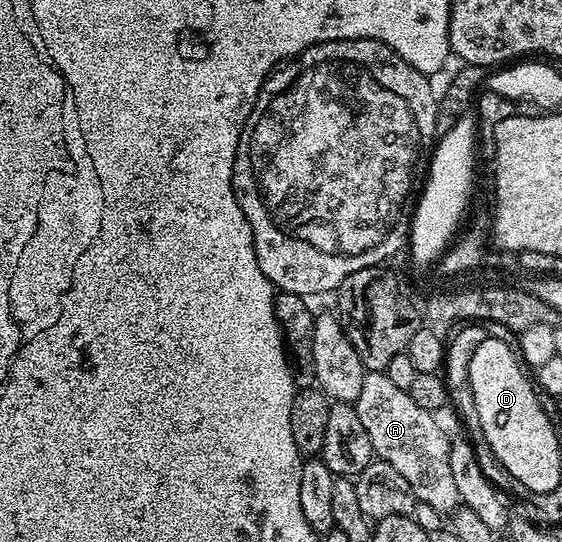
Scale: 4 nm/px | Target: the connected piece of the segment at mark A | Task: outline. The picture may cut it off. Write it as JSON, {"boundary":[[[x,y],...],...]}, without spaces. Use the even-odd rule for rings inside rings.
{"boundary":[[[385,372],[364,373],[361,396],[357,396],[353,405],[357,416],[360,417],[362,427],[368,432],[374,457],[378,461],[393,464],[393,468],[397,468],[397,472],[401,472],[401,476],[405,476],[405,480],[409,480],[409,488],[413,488],[416,499],[422,505],[424,502],[431,510],[447,510],[446,512],[454,511],[460,505],[456,483],[449,466],[452,443],[449,439],[447,440],[446,432],[439,427],[439,422],[435,419],[438,417],[432,411],[413,404],[410,393],[397,388],[397,384],[393,384],[393,380],[389,380],[389,376]]]}

